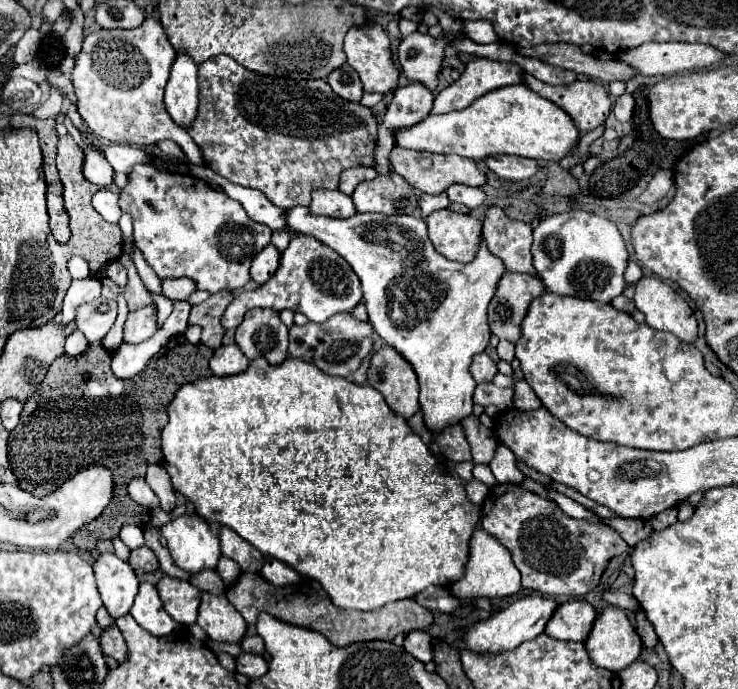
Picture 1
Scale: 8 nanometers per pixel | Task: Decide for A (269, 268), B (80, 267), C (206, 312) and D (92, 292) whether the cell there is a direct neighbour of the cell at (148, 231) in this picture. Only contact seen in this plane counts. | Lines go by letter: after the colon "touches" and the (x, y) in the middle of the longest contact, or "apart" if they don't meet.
A: touches (254, 257)
B: apart
C: touches (222, 289)
D: apart

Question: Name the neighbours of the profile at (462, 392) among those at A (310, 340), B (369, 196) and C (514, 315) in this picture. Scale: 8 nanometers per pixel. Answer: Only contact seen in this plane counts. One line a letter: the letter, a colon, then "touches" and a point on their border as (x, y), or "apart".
A: touches (371, 324)
B: touches (387, 214)
C: touches (490, 302)

